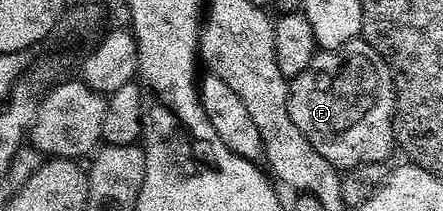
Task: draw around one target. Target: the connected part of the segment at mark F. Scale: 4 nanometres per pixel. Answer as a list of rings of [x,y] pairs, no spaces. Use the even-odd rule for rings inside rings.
[[[363,37],[351,39],[346,45],[342,45],[338,49],[317,50],[316,55],[310,61],[310,65],[306,65],[306,69],[295,75],[289,82],[288,108],[290,109],[290,121],[294,121],[294,125],[298,125],[298,129],[302,129],[306,141],[310,141],[310,145],[314,145],[314,149],[318,149],[318,153],[322,153],[322,157],[326,157],[326,161],[330,161],[337,169],[347,169],[367,163],[382,163],[389,158],[387,155],[391,153],[392,147],[394,151],[394,144],[396,143],[396,128],[394,126],[396,122],[396,90],[392,84],[390,69],[386,65],[386,61]]]

